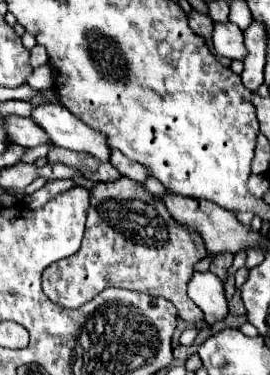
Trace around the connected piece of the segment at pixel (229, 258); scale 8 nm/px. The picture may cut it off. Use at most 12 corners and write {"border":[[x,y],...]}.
{"border":[[231,253],[213,255],[209,271],[227,283],[227,273],[233,263]]}

